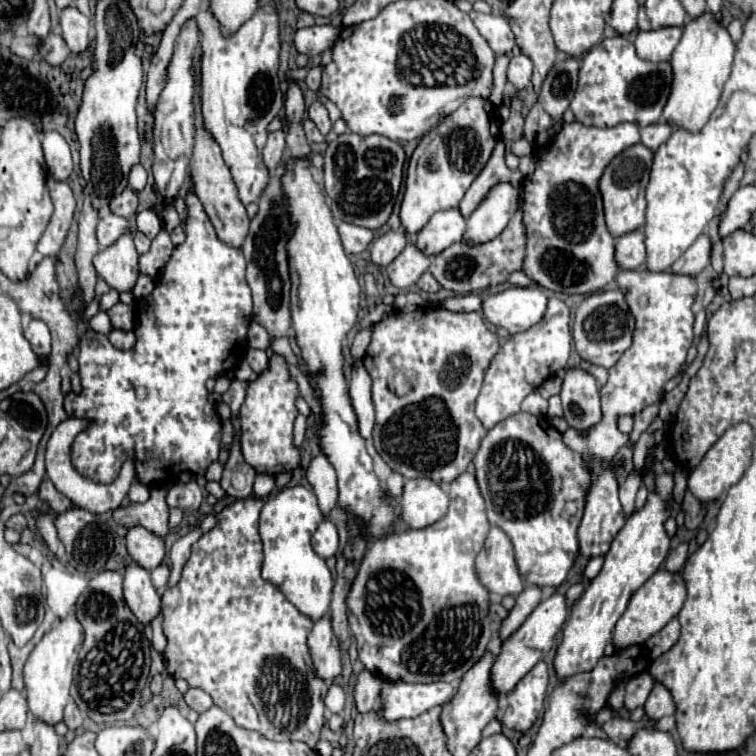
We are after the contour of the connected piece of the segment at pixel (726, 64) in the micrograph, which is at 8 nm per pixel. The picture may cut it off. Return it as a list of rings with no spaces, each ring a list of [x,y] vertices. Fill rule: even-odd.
[[[702,13],[700,17],[688,21],[688,25],[684,25],[682,39],[670,59],[674,79],[672,93],[668,97],[668,105],[664,105],[662,119],[674,129],[688,129],[690,133],[698,133],[720,101],[722,87],[732,71],[732,61],[734,43],[724,25],[714,21],[710,13]]]

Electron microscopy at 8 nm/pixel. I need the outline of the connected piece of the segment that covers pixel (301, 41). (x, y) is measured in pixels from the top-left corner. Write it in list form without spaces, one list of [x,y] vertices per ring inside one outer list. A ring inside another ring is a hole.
[[[314,25],[306,29],[298,29],[294,35],[294,47],[298,53],[306,53],[308,57],[320,55],[324,49],[332,47],[340,29],[332,25]]]

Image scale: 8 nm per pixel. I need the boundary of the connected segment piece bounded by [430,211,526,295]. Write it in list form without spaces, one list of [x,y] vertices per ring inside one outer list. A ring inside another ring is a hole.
[[[516,211],[514,217],[510,219],[508,227],[490,243],[470,247],[464,241],[460,241],[460,243],[450,245],[442,253],[434,255],[432,263],[430,263],[430,273],[444,289],[450,289],[460,295],[476,293],[476,291],[506,283],[506,279],[512,271],[522,271],[524,249],[526,249],[526,233],[524,233],[524,225],[522,225],[522,213]]]

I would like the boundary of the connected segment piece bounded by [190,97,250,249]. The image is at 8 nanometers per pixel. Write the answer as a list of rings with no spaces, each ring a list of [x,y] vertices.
[[[196,97],[196,145],[194,145],[194,153],[192,153],[192,161],[190,161],[190,175],[194,181],[194,191],[198,195],[198,199],[204,205],[204,211],[208,215],[208,219],[214,225],[214,231],[218,235],[218,239],[222,243],[226,243],[228,247],[242,247],[246,235],[248,235],[248,225],[250,219],[246,215],[246,209],[238,197],[238,189],[232,181],[230,169],[226,167],[220,147],[214,143],[214,139],[204,131],[202,127],[202,113],[200,113],[200,99]]]

